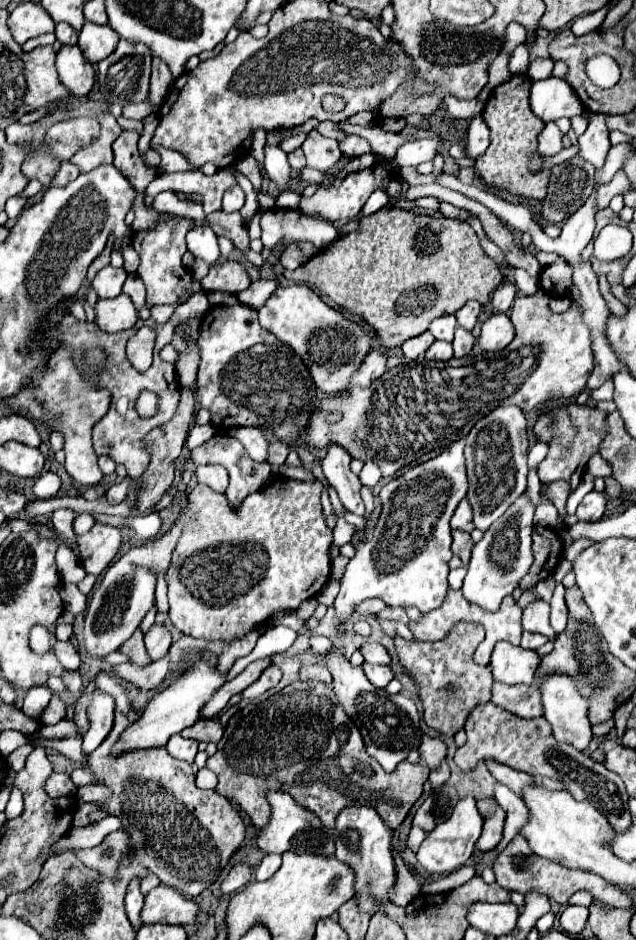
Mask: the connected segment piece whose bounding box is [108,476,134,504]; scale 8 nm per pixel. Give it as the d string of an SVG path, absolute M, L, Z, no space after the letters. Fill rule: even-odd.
M126 476L120 484L114 484L114 486L108 488L108 500L110 500L110 504L118 504L118 502L122 502L122 500L126 498L126 494L128 494L132 482L134 482L134 480L132 480L130 476Z

